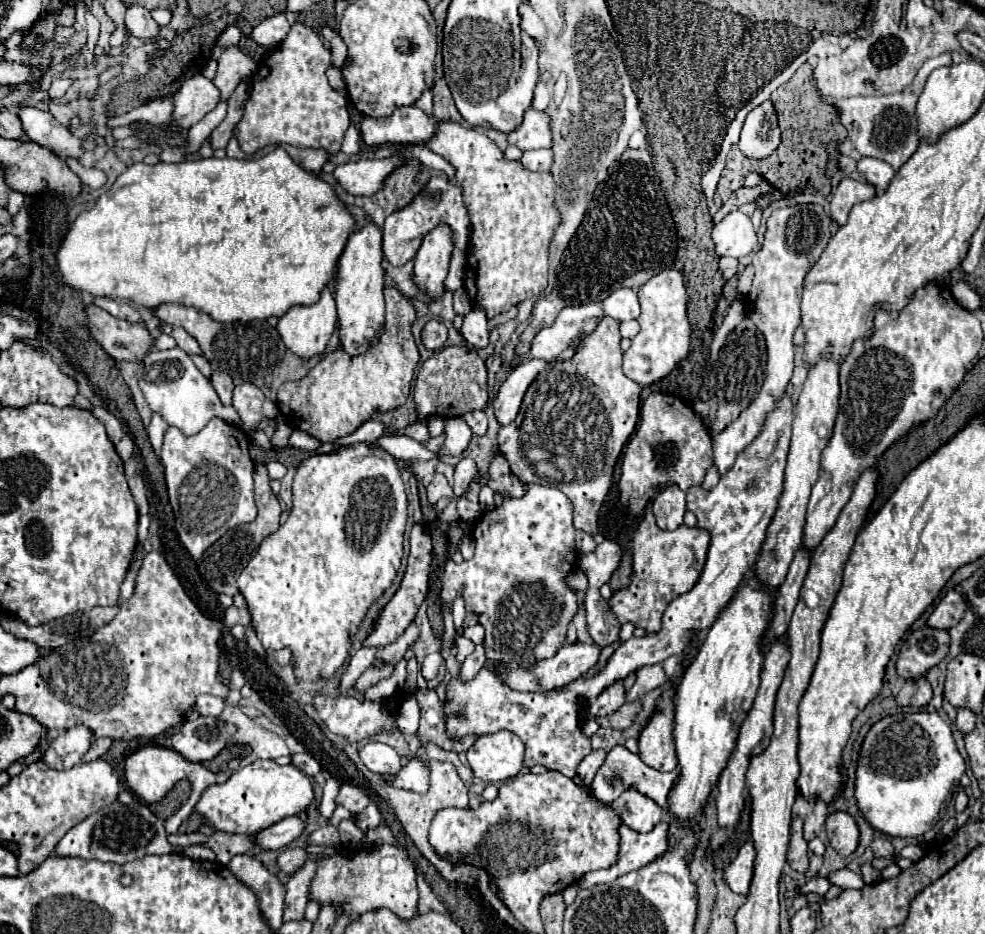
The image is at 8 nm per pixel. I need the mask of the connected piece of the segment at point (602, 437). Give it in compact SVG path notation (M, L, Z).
M605 316L599 322L597 330L585 338L581 350L571 360L551 360L545 366L545 370L525 392L517 418L511 424L503 426L497 434L497 444L507 456L513 474L525 484L559 488L573 504L573 526L589 534L597 534L597 514L609 492L615 462L639 420L641 386L623 374L621 362L623 350L619 320Z

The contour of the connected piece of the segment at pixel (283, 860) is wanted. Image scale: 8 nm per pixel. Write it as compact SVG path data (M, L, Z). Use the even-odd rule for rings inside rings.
M287 848L277 856L277 868L281 874L285 872L287 876L291 876L299 868L303 868L307 858L309 858L309 852L305 848Z

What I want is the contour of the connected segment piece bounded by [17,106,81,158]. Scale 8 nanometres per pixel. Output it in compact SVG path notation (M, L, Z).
M21 106L17 112L25 134L41 144L47 146L55 154L67 154L73 158L81 156L81 140L73 136L67 126L57 122L51 112L43 112L33 106Z

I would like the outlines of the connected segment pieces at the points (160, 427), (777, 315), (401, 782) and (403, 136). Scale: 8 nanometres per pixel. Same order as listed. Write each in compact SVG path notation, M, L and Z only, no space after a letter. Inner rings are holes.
M153 416L151 420L151 426L147 428L147 434L149 434L149 440L153 444L153 450L159 454L161 452L161 444L163 444L163 436L167 432L169 424L161 418L161 416Z
M795 204L787 208L777 208L767 218L765 238L761 246L753 252L753 286L745 298L747 316L763 332L767 342L767 378L755 400L749 404L749 408L745 408L745 412L741 412L741 416L733 424L729 424L721 434L713 436L715 466L721 474L725 474L733 466L737 454L743 452L759 436L767 414L775 410L777 400L785 394L785 388L793 374L793 332L801 322L799 304L803 278L809 272L809 268L819 260L819 256L823 254L837 230L837 222L825 214L821 204Z
M411 760L401 772L395 774L395 780L389 782L395 788L405 788L417 794L425 794L429 790L429 770L419 760Z
M417 106L397 108L387 118L363 116L361 136L367 146L381 144L419 144L427 142L437 130L437 122Z

